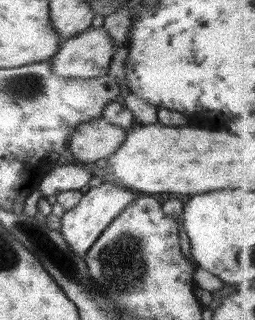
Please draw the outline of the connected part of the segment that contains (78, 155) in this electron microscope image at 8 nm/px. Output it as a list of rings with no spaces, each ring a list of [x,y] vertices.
[[[101,117],[93,118],[75,127],[69,138],[68,149],[76,160],[92,166],[100,158],[109,158],[121,146],[125,135],[127,130],[121,126],[113,126],[113,123]]]

